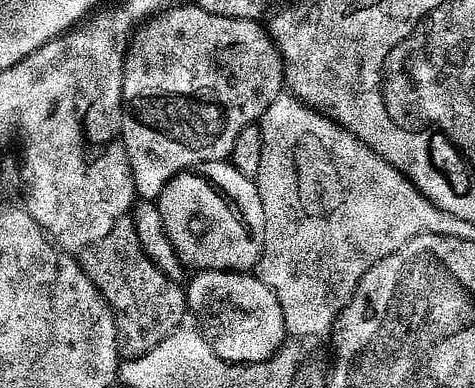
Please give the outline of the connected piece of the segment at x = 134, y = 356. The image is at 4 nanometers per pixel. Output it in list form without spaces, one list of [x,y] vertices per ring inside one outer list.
[[[126,215],[102,238],[86,251],[79,253],[80,267],[103,294],[104,301],[116,315],[116,337],[120,343],[120,355],[124,360],[137,360],[154,346],[166,342],[170,334],[181,331],[184,316],[189,315],[188,297],[181,285],[170,282],[154,262],[142,250],[138,230],[131,215]]]

